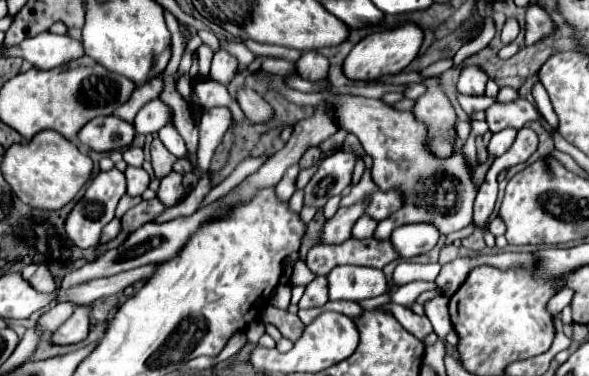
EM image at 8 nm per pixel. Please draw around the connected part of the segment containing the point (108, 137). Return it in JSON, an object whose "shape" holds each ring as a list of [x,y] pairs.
{"shape":[[[110,115],[110,117],[92,119],[90,123],[86,123],[86,127],[82,127],[78,137],[86,147],[108,153],[114,149],[128,147],[136,137],[136,129],[132,123]]]}

